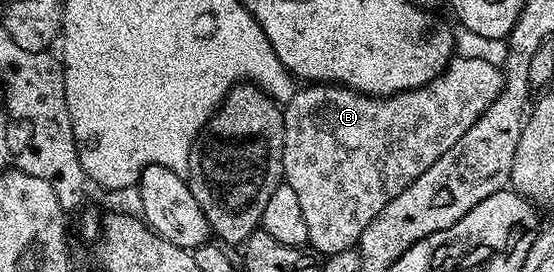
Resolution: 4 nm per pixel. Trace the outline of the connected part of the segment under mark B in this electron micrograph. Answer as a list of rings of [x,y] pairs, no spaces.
[[[457,55],[450,60],[447,68],[438,73],[432,81],[421,85],[418,89],[406,89],[392,95],[370,95],[350,89],[341,83],[309,83],[304,86],[306,89],[298,88],[283,109],[285,130],[283,131],[281,172],[284,184],[289,185],[291,191],[295,191],[295,196],[299,198],[299,208],[302,209],[303,220],[307,223],[309,245],[321,255],[332,255],[354,248],[361,240],[363,231],[367,231],[369,224],[379,215],[379,211],[383,211],[383,207],[387,207],[387,203],[391,203],[391,199],[395,199],[395,195],[399,195],[410,183],[419,179],[419,175],[423,175],[423,171],[427,171],[427,167],[431,167],[431,163],[435,163],[435,159],[439,159],[443,155],[443,151],[451,151],[451,147],[455,147],[455,143],[459,143],[459,139],[463,139],[463,135],[467,135],[467,131],[487,111],[487,107],[491,107],[491,103],[499,95],[504,82],[504,72],[498,66],[496,69],[487,58]]]

